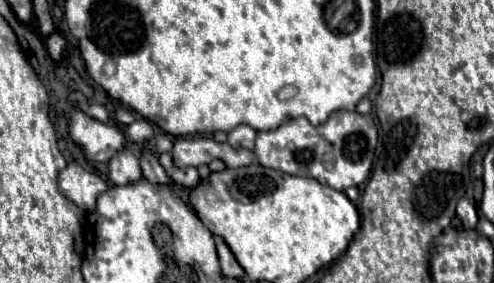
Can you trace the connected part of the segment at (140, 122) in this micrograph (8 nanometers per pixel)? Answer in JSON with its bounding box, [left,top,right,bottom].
[125,119,153,143]

